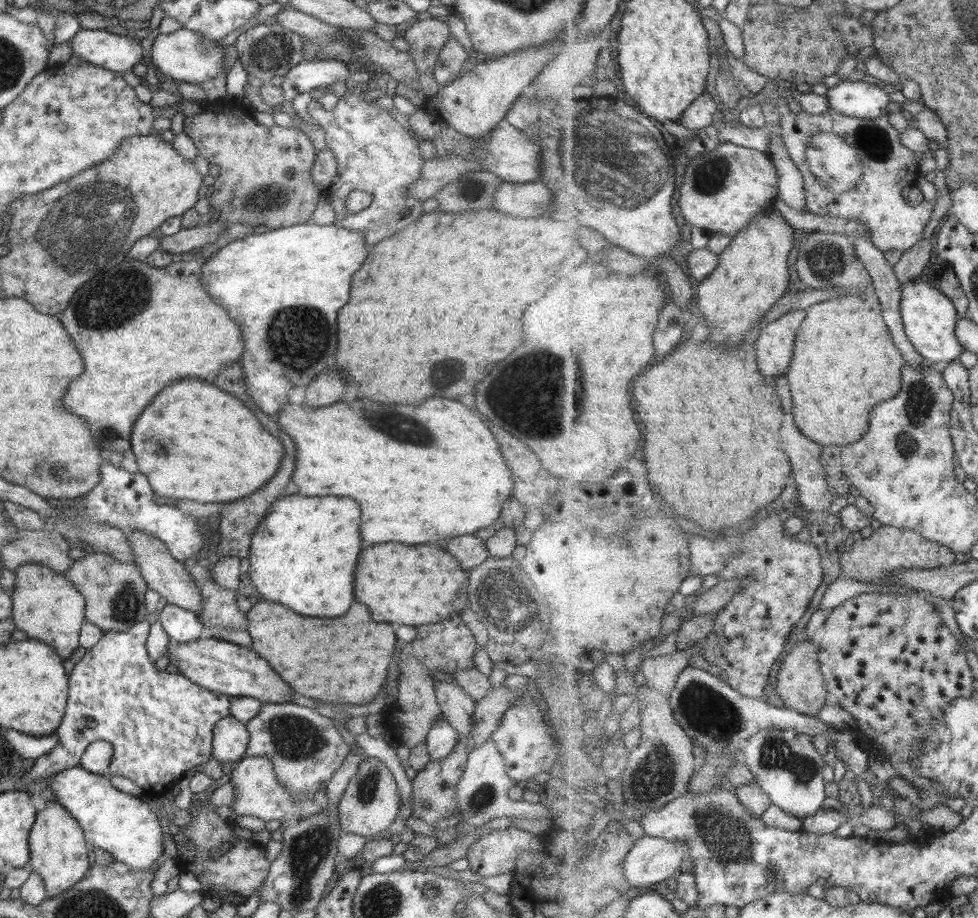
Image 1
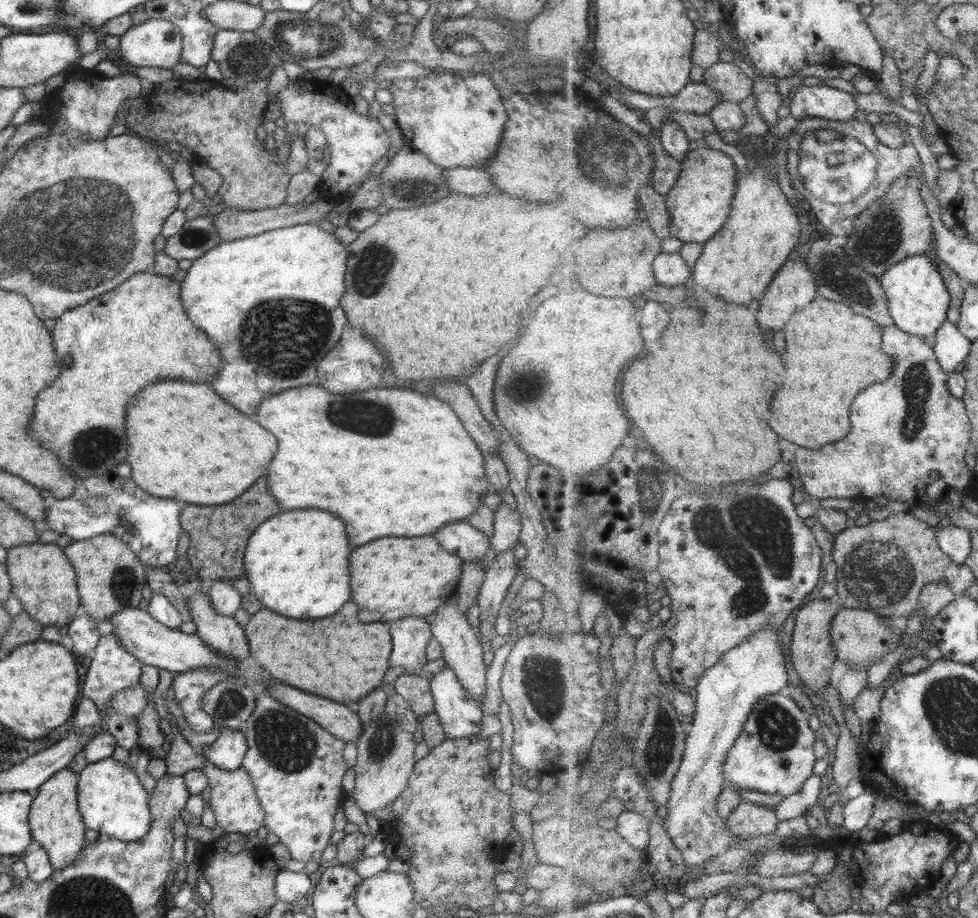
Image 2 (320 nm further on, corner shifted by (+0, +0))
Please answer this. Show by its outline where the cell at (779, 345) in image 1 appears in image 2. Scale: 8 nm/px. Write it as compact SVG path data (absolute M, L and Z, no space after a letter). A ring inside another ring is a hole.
M806 258L787 260L787 264L779 270L779 276L775 276L775 280L771 282L771 288L767 288L767 296L761 300L759 324L763 324L763 328L769 330L781 330L789 322L793 312L805 308L807 304L811 304L811 300L815 300L817 292L817 281Z

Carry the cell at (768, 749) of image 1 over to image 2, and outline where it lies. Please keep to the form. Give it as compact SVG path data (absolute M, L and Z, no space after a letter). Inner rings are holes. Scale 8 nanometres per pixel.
M780 693L759 699L741 736L730 750L725 764L727 780L740 790L781 794L784 798L797 794L805 781L813 776L813 766L817 762L813 750L815 731L811 730L807 716L791 697Z

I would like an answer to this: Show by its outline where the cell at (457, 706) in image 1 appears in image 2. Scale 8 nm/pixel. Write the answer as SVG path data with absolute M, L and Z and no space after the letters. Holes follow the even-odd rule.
M411 616L395 620L389 624L389 630L393 640L393 650L389 658L391 667L401 666L405 668L407 674L431 678L432 674L421 670L421 666L427 662L426 644L432 637L430 624L425 618Z

